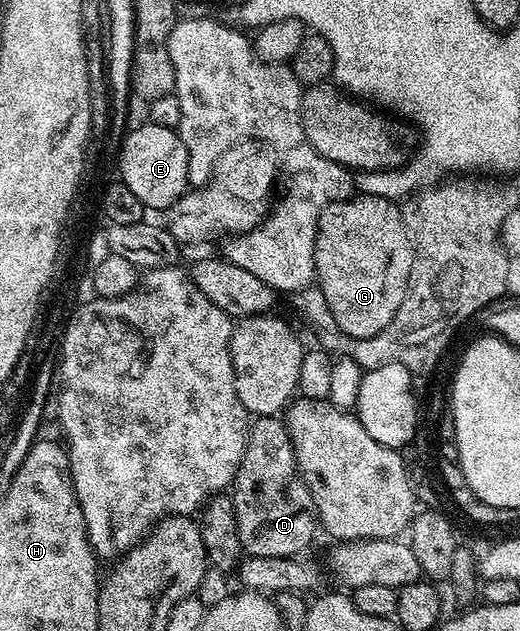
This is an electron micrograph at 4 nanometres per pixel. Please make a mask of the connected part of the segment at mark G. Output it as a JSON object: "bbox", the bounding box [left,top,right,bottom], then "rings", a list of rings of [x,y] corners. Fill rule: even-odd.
{"bbox":[316,193,412,338],"rings":[[[357,193],[345,202],[329,202],[320,214],[316,225],[316,276],[322,296],[326,296],[326,309],[334,316],[338,328],[351,338],[369,338],[398,312],[396,302],[402,302],[400,295],[400,274],[392,278],[392,266],[404,262],[404,254],[412,254],[411,237],[404,227],[404,218],[400,206],[391,198],[379,198],[377,194]]]}

